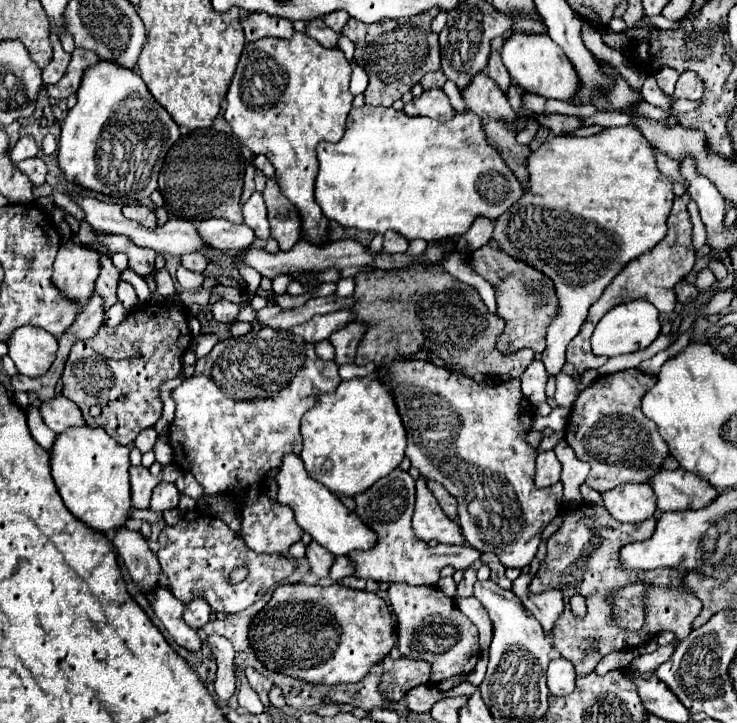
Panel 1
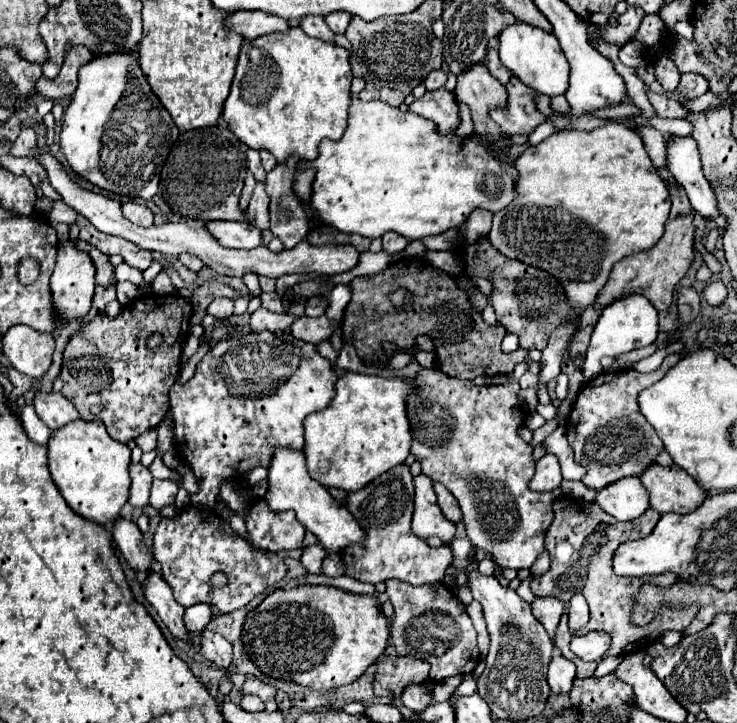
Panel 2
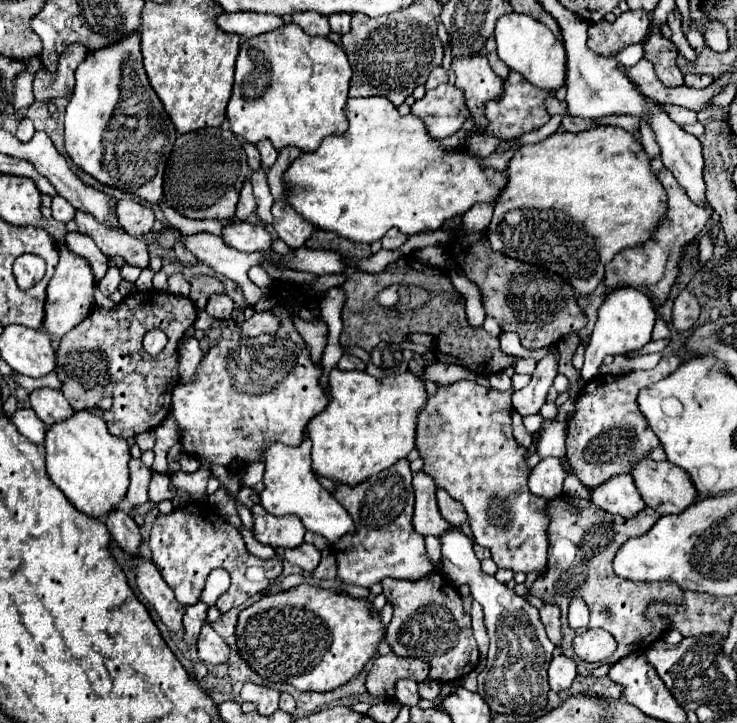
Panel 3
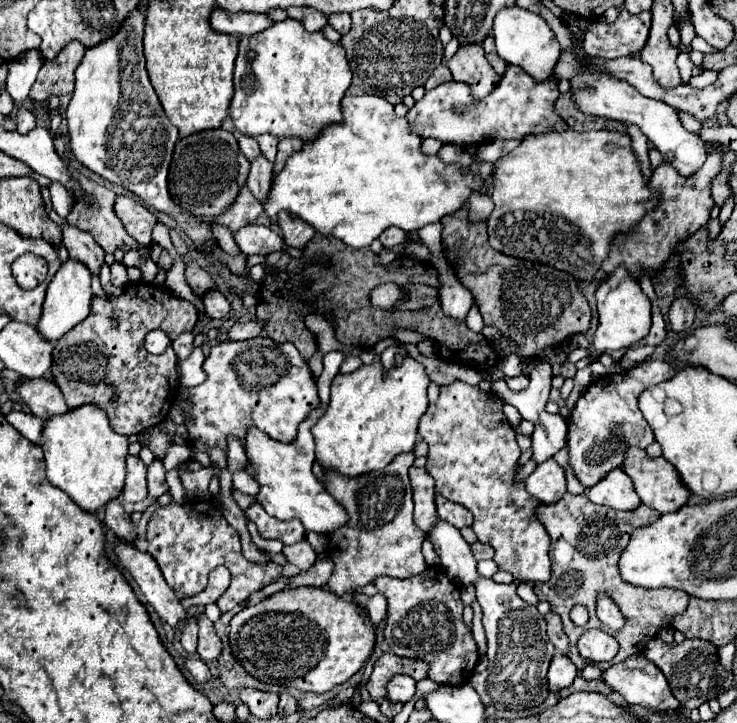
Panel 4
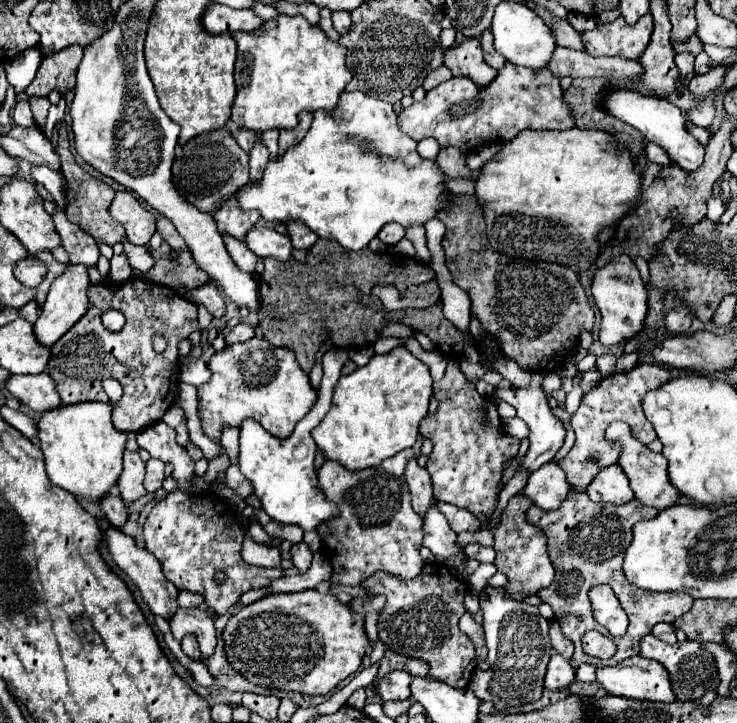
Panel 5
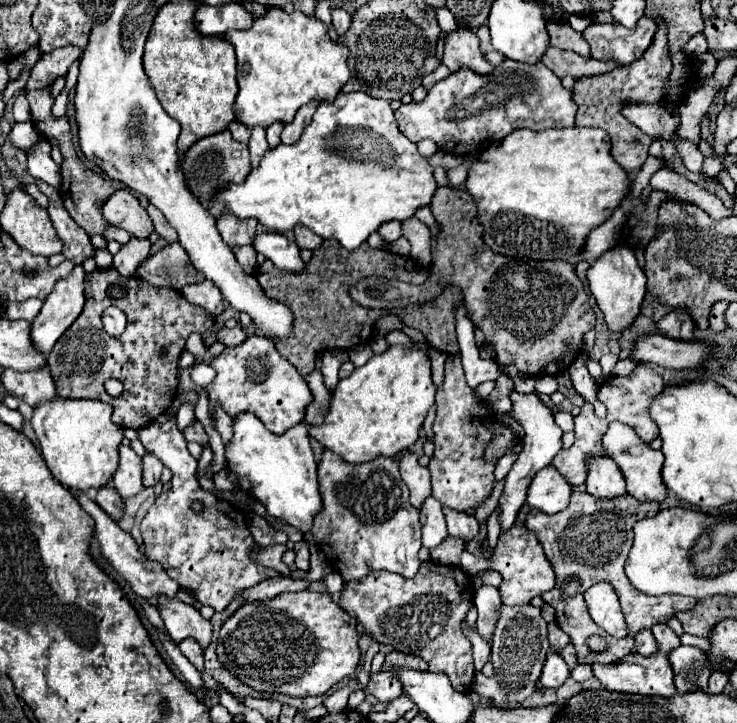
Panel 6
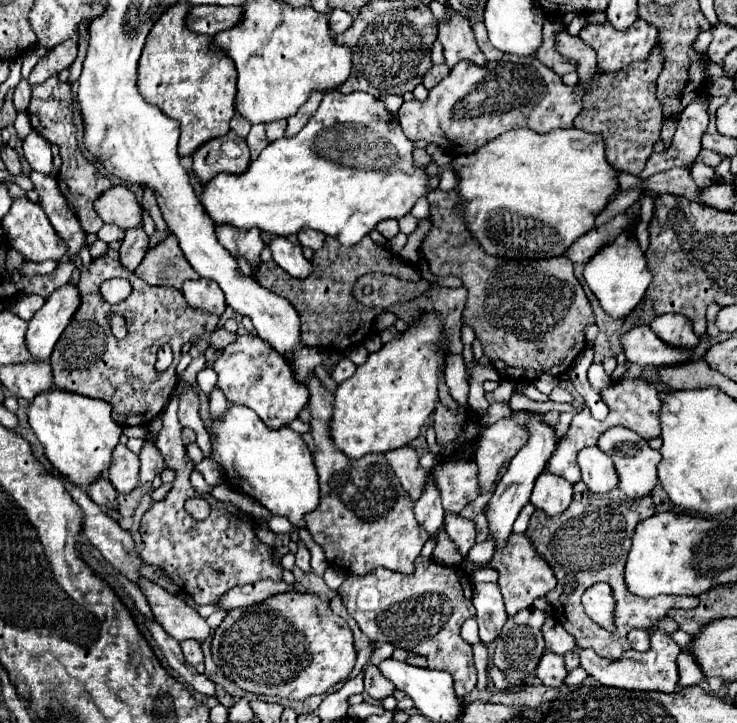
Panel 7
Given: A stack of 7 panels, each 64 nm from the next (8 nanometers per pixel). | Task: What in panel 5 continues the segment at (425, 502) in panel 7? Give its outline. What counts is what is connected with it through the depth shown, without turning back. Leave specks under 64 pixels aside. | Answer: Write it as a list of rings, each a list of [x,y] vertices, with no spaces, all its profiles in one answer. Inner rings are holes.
[[[432,504],[428,516],[424,516],[424,546],[428,546],[432,554],[442,556],[450,568],[464,574],[464,562],[468,556],[456,542],[456,534],[452,534],[448,520],[436,510],[436,504]]]

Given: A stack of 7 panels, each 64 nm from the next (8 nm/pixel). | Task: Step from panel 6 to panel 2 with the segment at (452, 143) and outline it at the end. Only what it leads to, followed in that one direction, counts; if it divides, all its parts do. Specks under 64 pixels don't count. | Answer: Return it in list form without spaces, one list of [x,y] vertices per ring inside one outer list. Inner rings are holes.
[[[516,76],[510,78],[508,86],[508,106],[490,110],[492,120],[502,128],[506,134],[530,134],[536,126],[540,126],[546,116],[536,110],[534,96],[536,92],[522,84]],[[446,88],[426,92],[420,100],[414,100],[408,106],[408,110],[424,116],[428,120],[434,120],[438,124],[438,132],[442,132],[442,134],[454,130],[460,124],[458,104],[454,100],[454,94],[448,92]]]

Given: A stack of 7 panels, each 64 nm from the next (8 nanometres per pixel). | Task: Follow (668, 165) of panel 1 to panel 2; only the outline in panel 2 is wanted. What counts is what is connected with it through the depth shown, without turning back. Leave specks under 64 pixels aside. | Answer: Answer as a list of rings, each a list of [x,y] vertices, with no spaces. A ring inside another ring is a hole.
[[[645,123],[640,128],[640,134],[642,134],[642,140],[646,144],[646,152],[652,158],[654,166],[656,168],[666,168],[668,160],[664,160],[664,136],[656,128],[652,128],[649,123]]]

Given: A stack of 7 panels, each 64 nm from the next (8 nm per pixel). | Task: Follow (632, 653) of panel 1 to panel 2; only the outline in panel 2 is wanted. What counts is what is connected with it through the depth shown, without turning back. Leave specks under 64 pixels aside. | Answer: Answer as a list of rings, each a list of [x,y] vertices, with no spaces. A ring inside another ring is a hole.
[[[609,656],[602,659],[594,672],[594,676],[602,677],[609,673],[612,673],[618,667],[621,661],[621,656]]]

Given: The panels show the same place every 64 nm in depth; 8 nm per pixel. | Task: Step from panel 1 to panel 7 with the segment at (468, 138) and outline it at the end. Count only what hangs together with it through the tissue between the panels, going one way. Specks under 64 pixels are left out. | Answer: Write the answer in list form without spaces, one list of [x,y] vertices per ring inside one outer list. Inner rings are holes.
[[[338,90],[324,94],[316,114],[304,130],[294,138],[280,138],[268,144],[258,160],[250,162],[244,176],[218,174],[202,190],[202,204],[216,224],[232,224],[236,228],[260,228],[270,236],[290,236],[302,228],[318,230],[338,238],[342,246],[358,244],[370,234],[380,220],[406,216],[418,198],[428,196],[426,168],[414,164],[414,142],[410,142],[396,116],[386,110],[384,102],[366,92],[342,94]],[[352,158],[366,158],[362,166],[352,166]]]

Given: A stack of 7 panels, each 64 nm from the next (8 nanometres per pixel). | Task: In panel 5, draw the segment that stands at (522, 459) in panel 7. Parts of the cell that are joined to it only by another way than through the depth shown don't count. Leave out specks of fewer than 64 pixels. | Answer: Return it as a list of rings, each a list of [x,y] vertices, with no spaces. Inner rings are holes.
[[[532,372],[532,382],[524,390],[522,388],[512,388],[512,390],[510,388],[494,388],[494,394],[500,400],[512,404],[518,412],[518,418],[522,418],[530,426],[530,436],[528,436],[530,448],[528,448],[528,454],[522,462],[522,468],[528,468],[528,470],[536,470],[542,464],[554,460],[554,456],[560,450],[560,446],[564,444],[564,436],[566,436],[566,430],[564,430],[562,422],[552,414],[552,410],[548,406],[548,396],[542,388],[542,380],[544,380],[544,372]]]

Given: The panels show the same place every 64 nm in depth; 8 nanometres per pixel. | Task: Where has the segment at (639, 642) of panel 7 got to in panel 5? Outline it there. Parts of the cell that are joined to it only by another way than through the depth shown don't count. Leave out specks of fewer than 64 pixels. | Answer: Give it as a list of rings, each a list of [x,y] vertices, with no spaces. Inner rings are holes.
[[[652,634],[642,638],[642,656],[658,660],[670,674],[670,684],[678,700],[700,700],[708,690],[716,690],[720,686],[720,676],[716,668],[716,660],[710,652],[706,652],[700,642],[678,642],[678,644],[666,644]]]

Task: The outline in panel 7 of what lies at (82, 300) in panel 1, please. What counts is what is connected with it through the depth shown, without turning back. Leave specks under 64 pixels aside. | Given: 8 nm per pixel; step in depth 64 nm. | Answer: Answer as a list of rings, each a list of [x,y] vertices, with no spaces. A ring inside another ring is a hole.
[[[74,282],[56,288],[56,292],[52,292],[46,298],[44,306],[30,320],[26,334],[28,350],[34,358],[40,360],[50,358],[56,340],[72,320],[78,306],[80,306],[80,292]]]

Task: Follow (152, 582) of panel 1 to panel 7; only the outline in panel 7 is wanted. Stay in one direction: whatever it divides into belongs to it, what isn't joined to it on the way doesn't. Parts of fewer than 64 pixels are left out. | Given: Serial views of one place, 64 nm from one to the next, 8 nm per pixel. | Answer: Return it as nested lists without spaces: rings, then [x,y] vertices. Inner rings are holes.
[[[98,478],[96,484],[90,484],[90,498],[104,508],[118,510],[118,492],[112,488],[112,484],[104,478]]]

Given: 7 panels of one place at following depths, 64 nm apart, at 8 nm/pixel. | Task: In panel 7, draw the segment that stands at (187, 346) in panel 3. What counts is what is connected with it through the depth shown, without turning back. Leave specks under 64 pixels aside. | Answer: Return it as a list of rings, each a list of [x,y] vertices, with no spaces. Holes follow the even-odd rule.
[[[204,368],[204,370],[200,370],[200,372],[198,372],[196,382],[198,382],[200,390],[210,392],[210,390],[216,386],[216,372],[214,372],[212,368]]]

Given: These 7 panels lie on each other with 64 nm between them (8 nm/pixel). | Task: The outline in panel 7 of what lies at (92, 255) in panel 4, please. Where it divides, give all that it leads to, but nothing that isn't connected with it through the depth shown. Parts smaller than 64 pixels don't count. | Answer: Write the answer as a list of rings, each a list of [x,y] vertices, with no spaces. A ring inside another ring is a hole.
[[[30,172],[30,180],[36,186],[36,192],[40,196],[40,206],[48,214],[48,220],[52,222],[58,236],[68,244],[68,252],[64,254],[64,260],[78,256],[78,252],[86,246],[86,232],[82,230],[72,210],[68,210],[66,198],[58,190],[58,182],[52,176],[40,172]]]

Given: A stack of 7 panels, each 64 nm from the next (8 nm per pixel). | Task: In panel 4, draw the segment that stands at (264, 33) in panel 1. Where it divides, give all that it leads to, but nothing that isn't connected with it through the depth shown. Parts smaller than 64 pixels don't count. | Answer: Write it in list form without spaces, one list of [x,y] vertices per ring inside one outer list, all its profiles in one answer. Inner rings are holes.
[[[216,8],[210,16],[210,24],[216,32],[222,34],[238,34],[238,36],[254,36],[274,24],[268,14],[256,12],[224,12]]]

